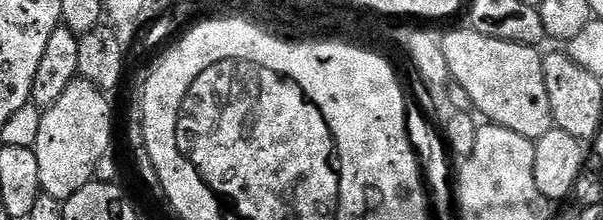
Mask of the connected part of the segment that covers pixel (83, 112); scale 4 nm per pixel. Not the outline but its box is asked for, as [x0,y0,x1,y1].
[35,79,112,202]

